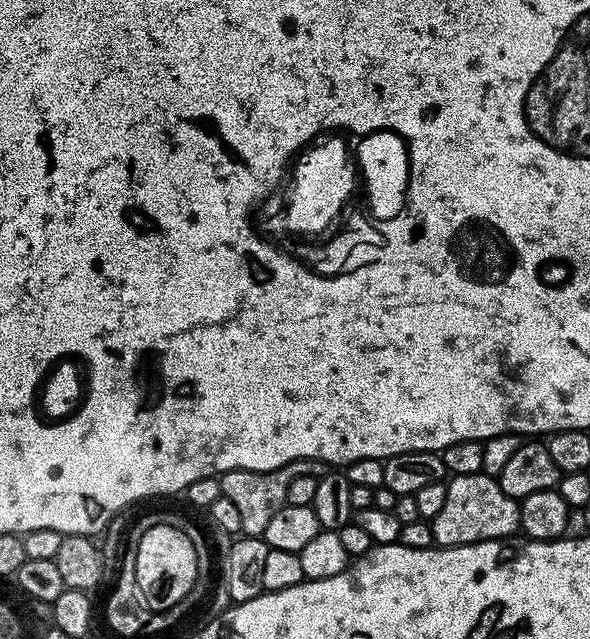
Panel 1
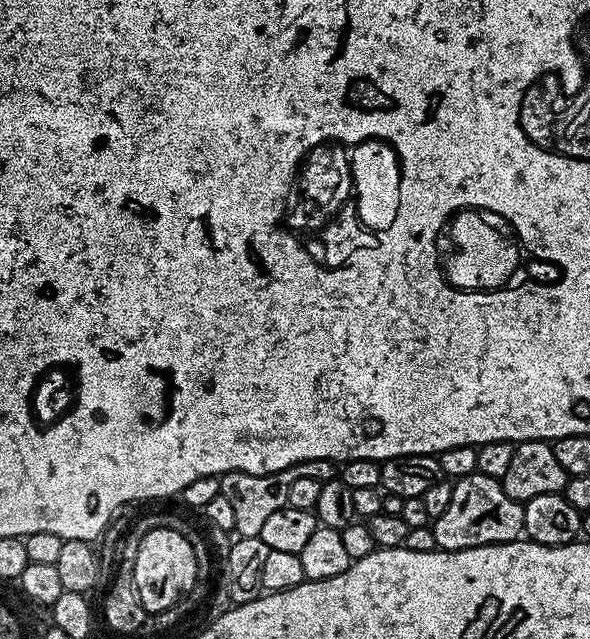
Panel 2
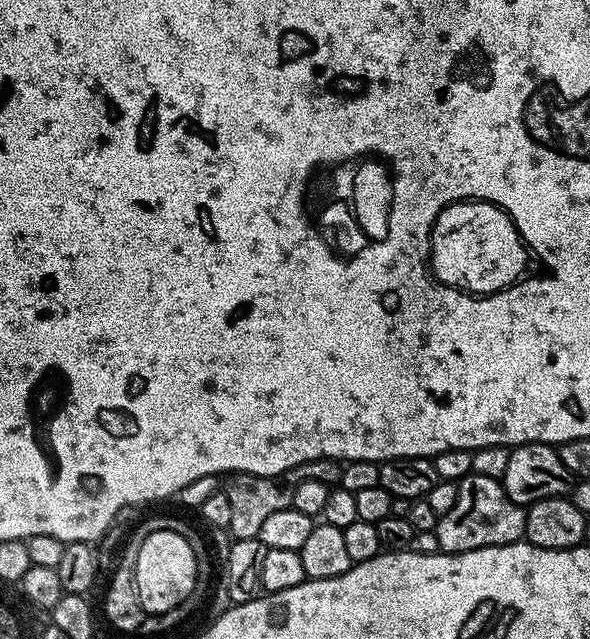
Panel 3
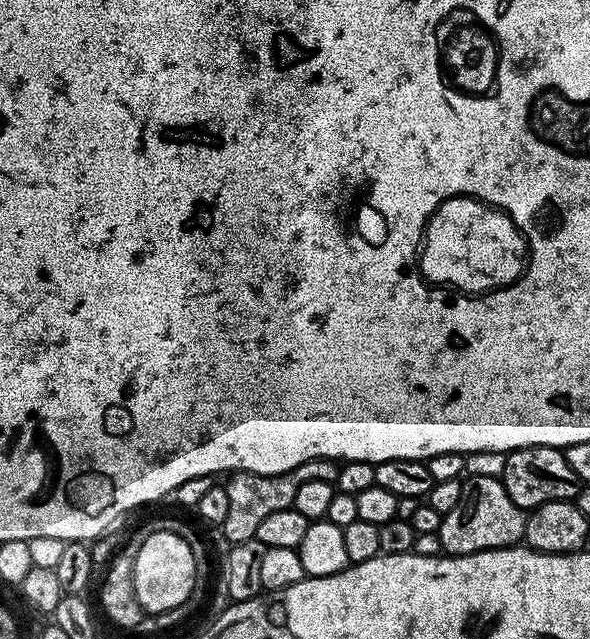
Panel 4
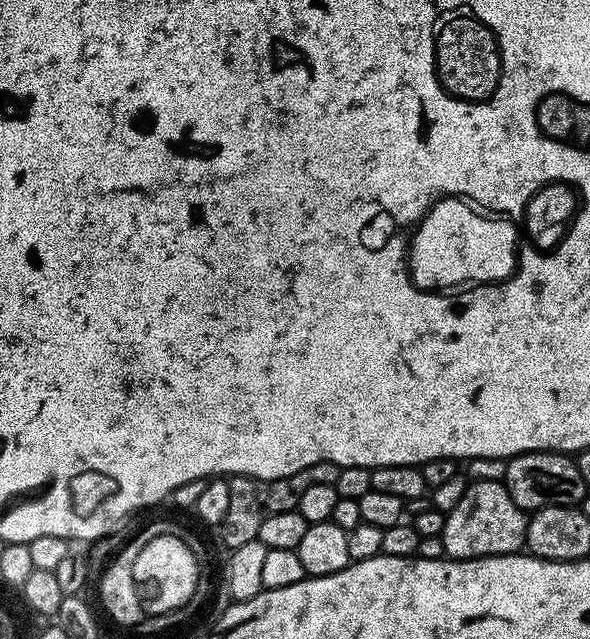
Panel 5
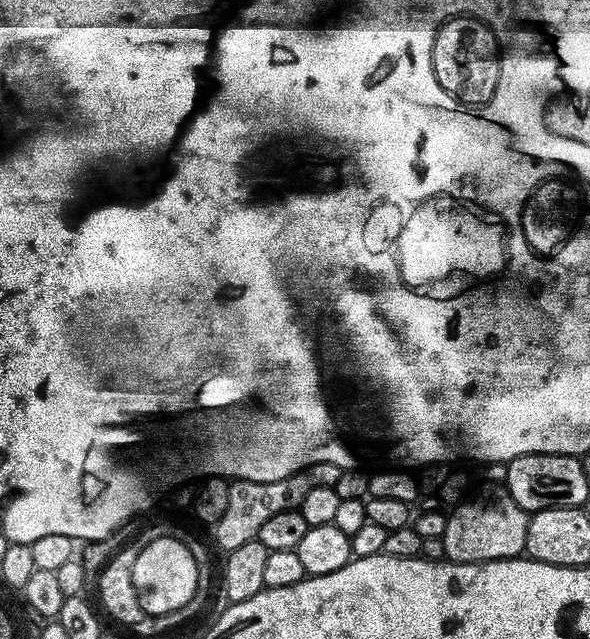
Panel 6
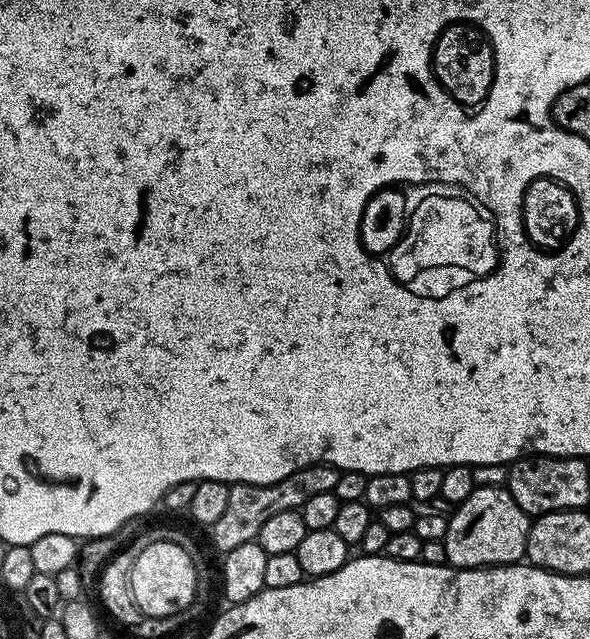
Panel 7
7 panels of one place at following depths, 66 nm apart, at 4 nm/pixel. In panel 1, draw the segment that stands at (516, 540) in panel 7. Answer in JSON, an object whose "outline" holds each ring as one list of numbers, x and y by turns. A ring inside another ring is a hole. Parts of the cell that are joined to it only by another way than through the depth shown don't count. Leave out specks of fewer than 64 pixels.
{"outline":[[466,474,465,476,452,476,447,481,446,503,441,512,430,521,432,526,432,539,439,547,453,548,463,544,477,544,483,540,502,540,517,535,520,526,520,505,511,500,507,494,500,489,499,479,478,474]]}

